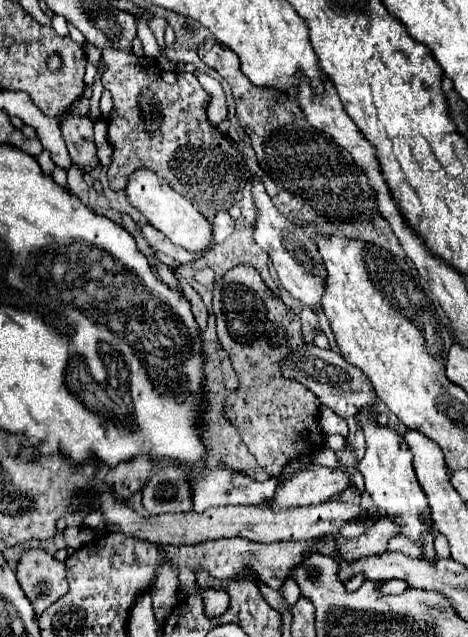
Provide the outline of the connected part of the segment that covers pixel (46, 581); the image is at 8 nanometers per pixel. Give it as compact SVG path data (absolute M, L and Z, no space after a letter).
M33 548L27 550L19 564L17 564L17 580L21 590L25 592L25 596L29 598L29 602L33 604L33 610L37 616L41 616L41 612L45 608L49 608L55 600L59 600L65 592L67 592L67 572L65 572L65 562L59 562L55 556L51 556L49 552L45 552L43 548Z

